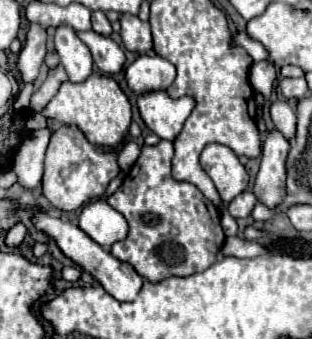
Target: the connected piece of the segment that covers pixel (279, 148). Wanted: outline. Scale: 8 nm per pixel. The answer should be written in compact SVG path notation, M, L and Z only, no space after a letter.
M278 130L268 132L262 144L262 162L260 162L260 172L256 176L254 194L262 204L270 208L278 206L278 202L282 202L284 198L284 182L286 182L284 162L288 148L290 142Z

